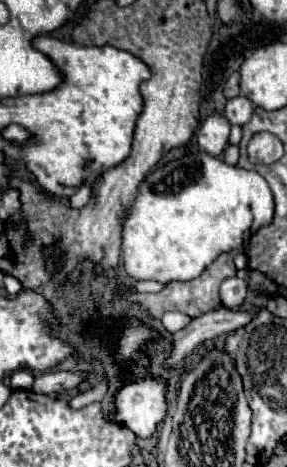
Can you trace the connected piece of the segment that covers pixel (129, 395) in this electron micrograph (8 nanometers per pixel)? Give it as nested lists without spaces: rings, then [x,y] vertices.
[[[152,378],[132,382],[116,394],[116,422],[128,426],[140,438],[156,432],[156,424],[166,416],[164,384]]]

